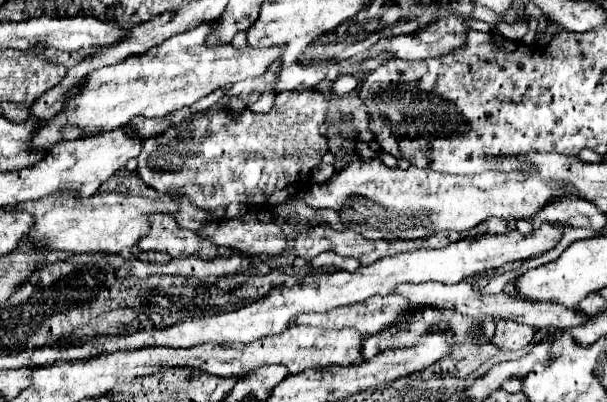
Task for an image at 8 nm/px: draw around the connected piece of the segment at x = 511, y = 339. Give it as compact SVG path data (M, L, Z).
M497 320L497 332L493 336L493 344L503 350L521 350L533 342L533 336L537 332L539 330L535 326Z

